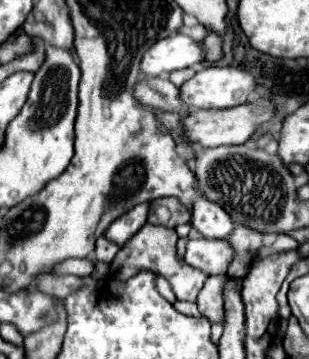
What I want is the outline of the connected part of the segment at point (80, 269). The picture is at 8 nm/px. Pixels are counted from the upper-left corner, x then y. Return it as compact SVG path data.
M66 259L62 265L56 267L54 275L62 275L62 273L70 273L70 275L92 275L94 271L94 263L88 259Z

